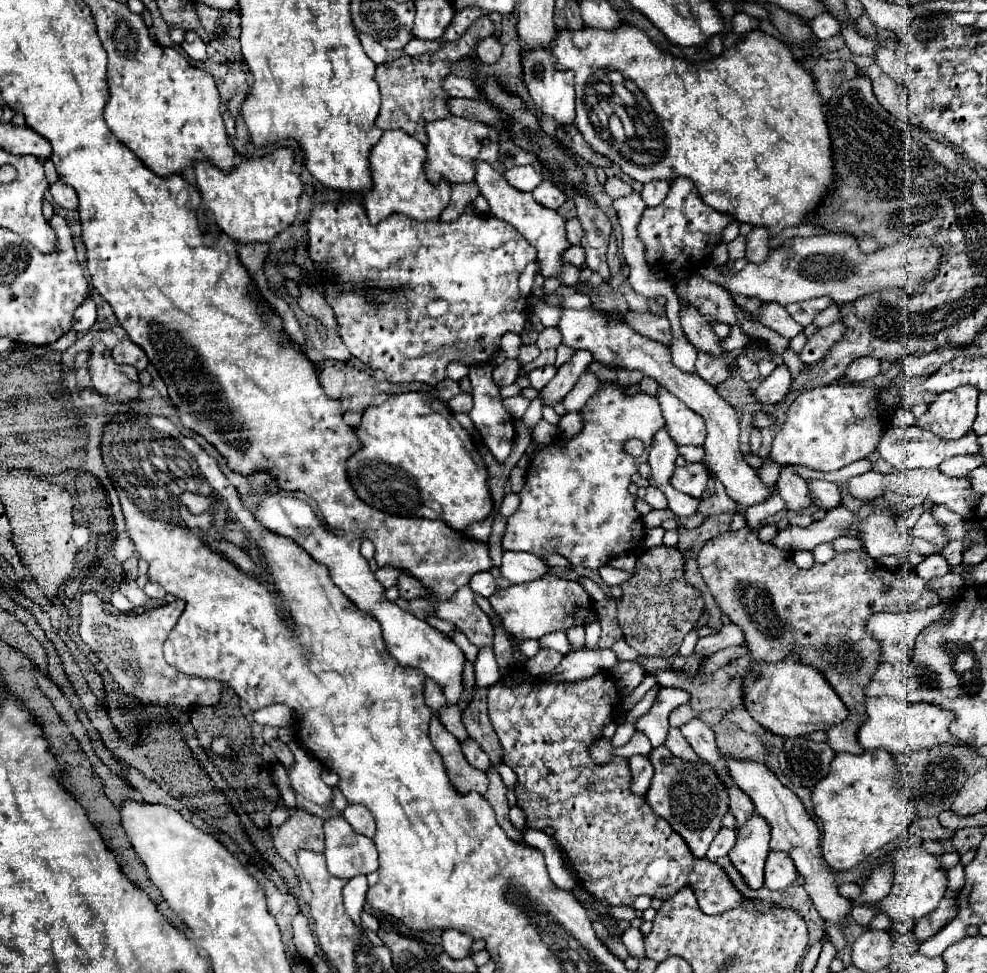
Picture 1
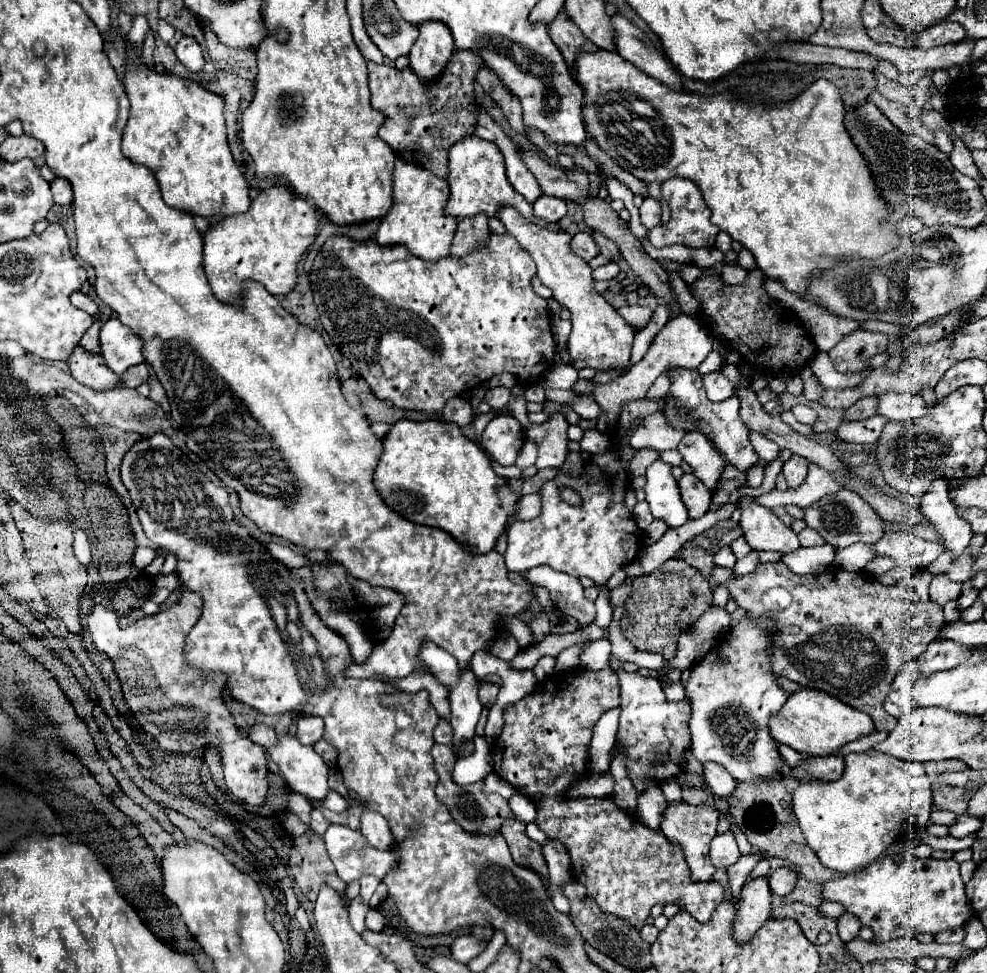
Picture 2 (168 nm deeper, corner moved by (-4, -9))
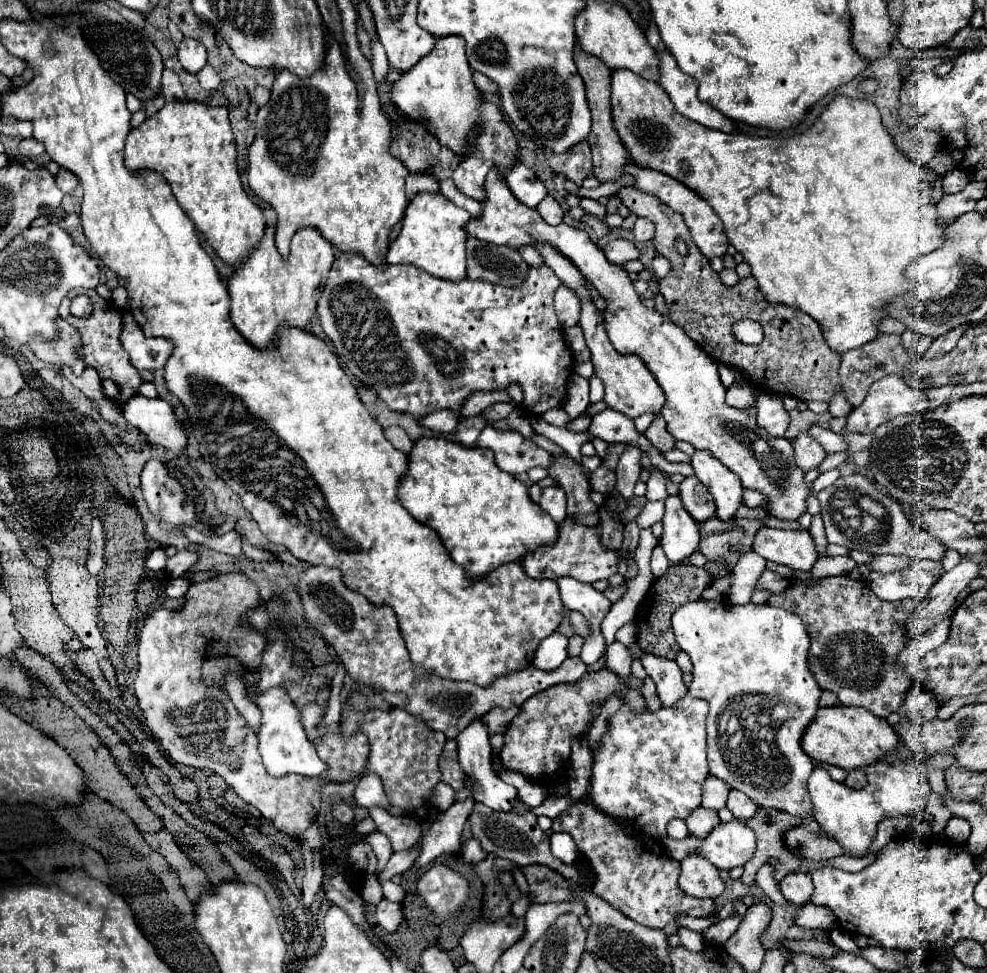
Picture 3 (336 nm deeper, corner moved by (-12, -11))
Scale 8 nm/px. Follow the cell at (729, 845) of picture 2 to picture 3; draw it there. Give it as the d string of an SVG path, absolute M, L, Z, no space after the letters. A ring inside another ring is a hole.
M729 821L729 823L721 823L717 825L709 837L705 839L695 839L695 837L687 837L683 841L677 841L677 839L671 839L667 837L663 841L663 847L667 851L669 857L681 861L685 859L687 855L699 855L699 857L705 857L707 861L711 861L717 869L733 869L733 867L739 867L739 865L745 865L753 853L755 853L755 835L751 833L751 829L743 823L743 821Z

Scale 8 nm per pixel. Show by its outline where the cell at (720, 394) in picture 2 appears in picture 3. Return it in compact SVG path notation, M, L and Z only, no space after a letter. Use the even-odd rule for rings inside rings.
M735 383L727 389L727 405L735 409L749 409L755 407L757 395L753 393L749 383Z

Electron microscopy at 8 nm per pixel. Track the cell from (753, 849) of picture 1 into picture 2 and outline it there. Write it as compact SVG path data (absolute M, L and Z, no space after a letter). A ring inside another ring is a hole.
M767 877L745 881L741 889L737 925L733 927L737 941L747 941L771 917L771 889Z

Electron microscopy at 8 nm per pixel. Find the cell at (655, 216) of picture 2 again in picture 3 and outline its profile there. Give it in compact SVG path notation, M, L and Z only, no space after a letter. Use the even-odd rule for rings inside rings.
M637 219L635 221L635 227L633 227L635 241L647 243L647 241L653 239L653 233L655 233L655 225L651 221L645 221L645 219Z

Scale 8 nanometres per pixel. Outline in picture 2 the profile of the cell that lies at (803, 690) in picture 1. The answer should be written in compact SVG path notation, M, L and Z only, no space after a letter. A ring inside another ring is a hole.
M799 689L789 693L783 707L769 717L769 733L777 743L785 743L799 753L831 755L841 745L873 733L873 721L869 715L833 699L823 691Z

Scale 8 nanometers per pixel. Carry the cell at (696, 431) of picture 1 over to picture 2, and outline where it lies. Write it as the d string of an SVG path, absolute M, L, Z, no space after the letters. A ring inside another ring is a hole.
M689 431L677 445L677 451L693 467L695 477L715 491L723 475L725 459L711 447L709 439L701 431Z

